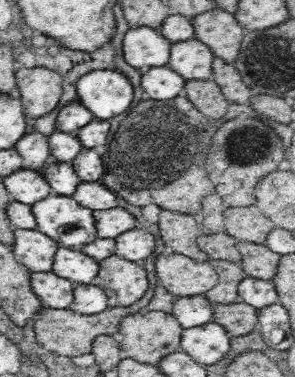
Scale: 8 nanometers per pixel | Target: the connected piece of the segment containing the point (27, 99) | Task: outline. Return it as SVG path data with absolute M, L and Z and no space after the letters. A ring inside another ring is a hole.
M23 66L16 72L16 84L26 117L51 113L63 95L62 75L46 67Z

